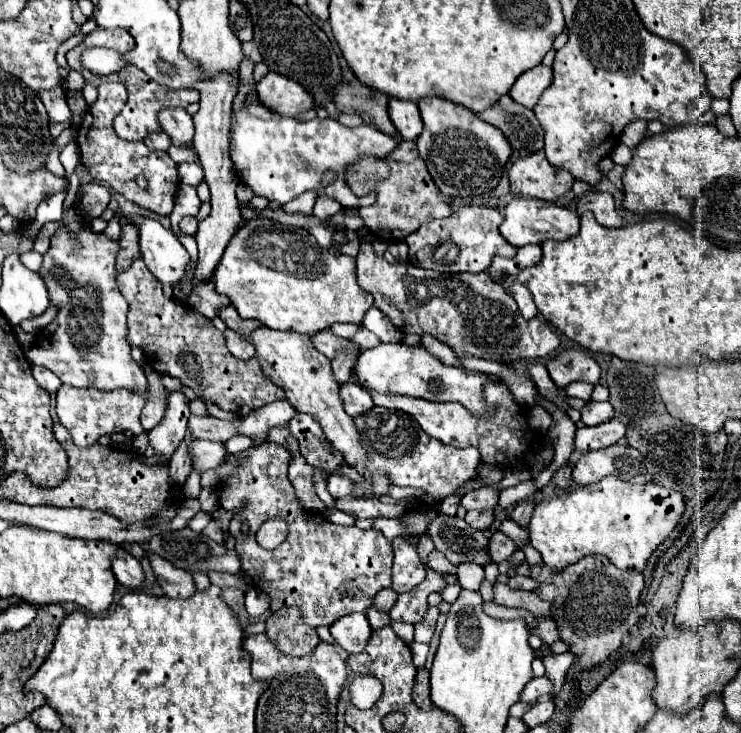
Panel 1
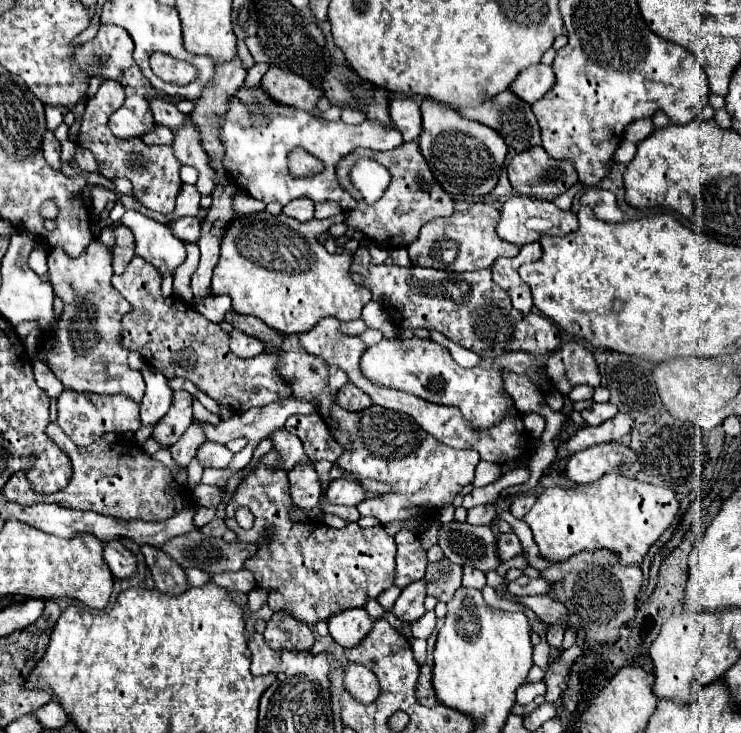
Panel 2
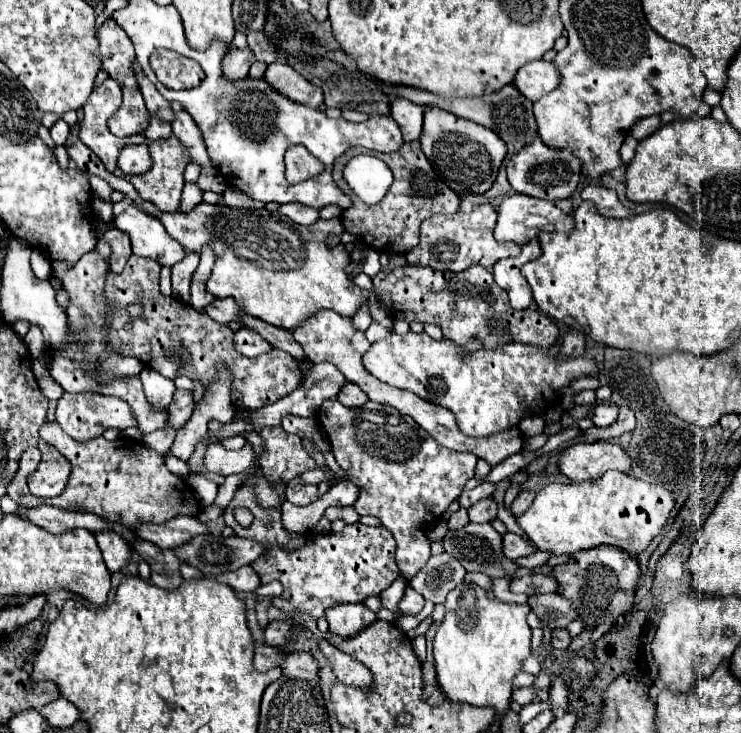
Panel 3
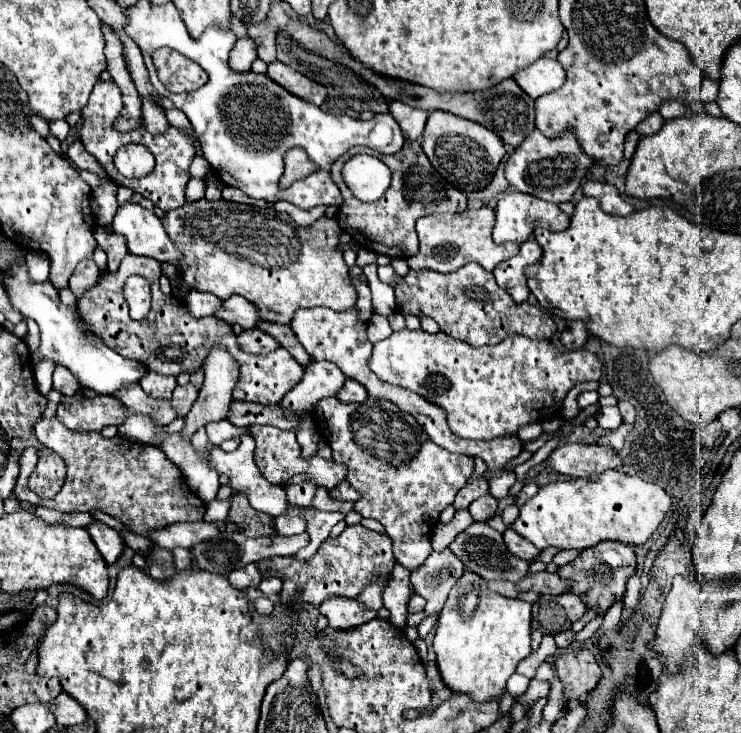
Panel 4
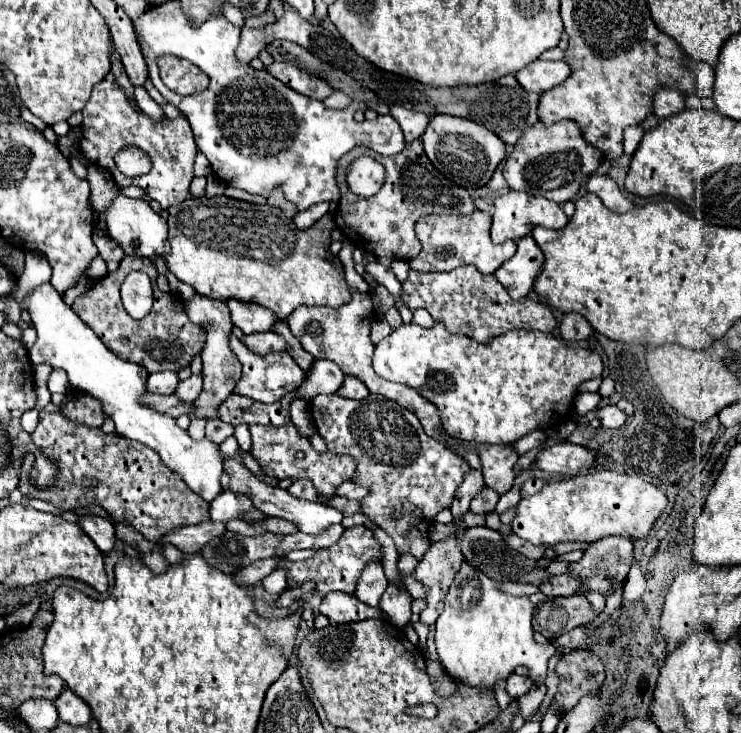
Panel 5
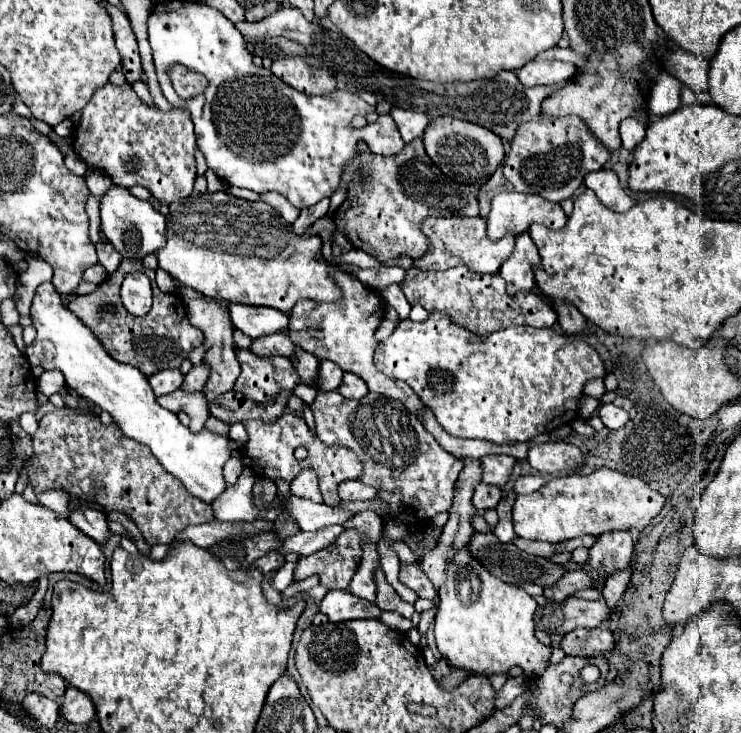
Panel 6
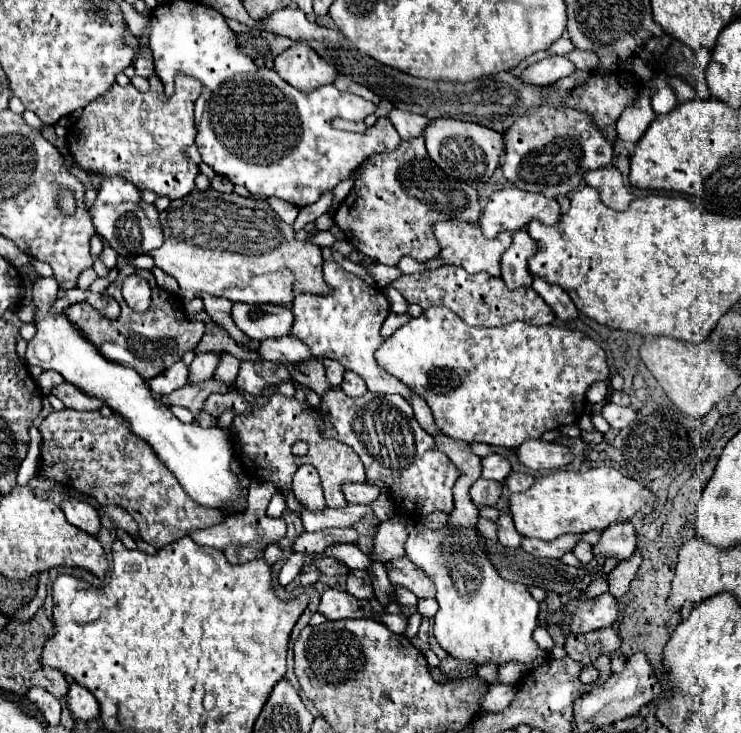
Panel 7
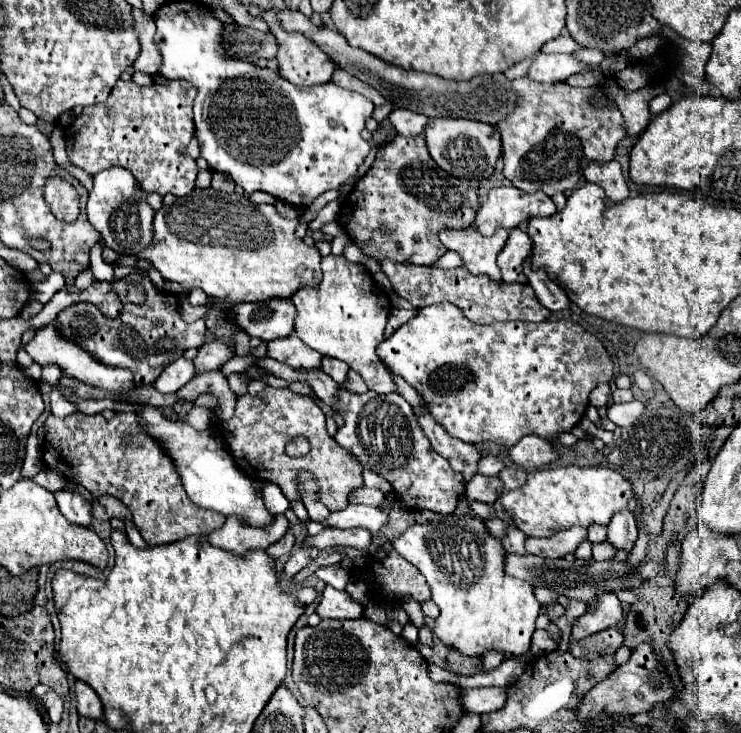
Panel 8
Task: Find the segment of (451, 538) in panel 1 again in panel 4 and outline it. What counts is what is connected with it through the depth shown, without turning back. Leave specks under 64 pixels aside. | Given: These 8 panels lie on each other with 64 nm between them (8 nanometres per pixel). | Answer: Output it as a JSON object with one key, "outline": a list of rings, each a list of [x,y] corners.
{"outline":[[[474,522],[470,528],[466,528],[464,532],[460,532],[456,536],[456,540],[450,544],[450,550],[456,552],[456,556],[460,556],[460,560],[464,562],[464,566],[476,574],[480,574],[486,580],[522,580],[530,574],[530,562],[516,558],[514,554],[508,552],[506,544],[502,542],[502,534],[492,530],[486,522]]]}

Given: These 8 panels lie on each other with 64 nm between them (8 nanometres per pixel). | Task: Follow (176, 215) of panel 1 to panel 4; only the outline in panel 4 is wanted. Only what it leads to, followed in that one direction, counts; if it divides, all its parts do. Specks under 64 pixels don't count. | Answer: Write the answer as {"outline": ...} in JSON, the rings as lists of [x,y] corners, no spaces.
{"outline":[[[192,178],[192,180],[188,182],[188,188],[186,188],[186,200],[188,200],[188,202],[194,202],[194,200],[204,198],[204,188],[206,188],[206,182],[204,182],[204,180]]]}

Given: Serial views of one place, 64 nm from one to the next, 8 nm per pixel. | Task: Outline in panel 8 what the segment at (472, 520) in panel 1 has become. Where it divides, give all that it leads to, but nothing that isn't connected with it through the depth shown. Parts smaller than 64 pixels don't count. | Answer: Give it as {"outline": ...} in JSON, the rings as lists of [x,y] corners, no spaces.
{"outline":[[[474,474],[472,480],[466,484],[466,498],[468,500],[494,504],[502,492],[504,492],[504,484],[500,478],[494,478],[494,476]]]}

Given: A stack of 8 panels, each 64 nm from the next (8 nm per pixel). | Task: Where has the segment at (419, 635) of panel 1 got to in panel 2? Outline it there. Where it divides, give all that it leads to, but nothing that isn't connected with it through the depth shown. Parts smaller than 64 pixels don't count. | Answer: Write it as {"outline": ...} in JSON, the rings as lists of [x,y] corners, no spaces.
{"outline":[[[426,612],[420,620],[416,620],[416,622],[412,624],[412,636],[426,640],[426,638],[432,634],[434,626],[436,626],[436,616],[434,616],[434,612]]]}

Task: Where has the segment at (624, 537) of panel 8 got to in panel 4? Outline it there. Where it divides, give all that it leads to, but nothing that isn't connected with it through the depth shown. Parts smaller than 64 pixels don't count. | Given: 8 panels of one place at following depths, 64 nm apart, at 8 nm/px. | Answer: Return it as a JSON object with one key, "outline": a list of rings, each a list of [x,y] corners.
{"outline":[[[604,540],[604,542],[598,542],[596,546],[582,550],[580,556],[574,562],[562,566],[558,574],[570,582],[572,594],[580,596],[590,608],[598,606],[600,614],[604,614],[614,602],[622,600],[626,590],[626,580],[634,574],[634,570],[636,570],[634,548],[616,540]]]}

